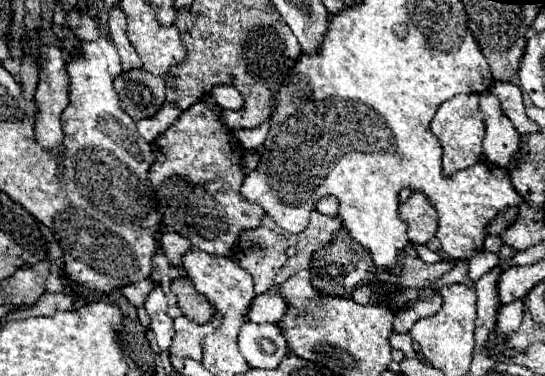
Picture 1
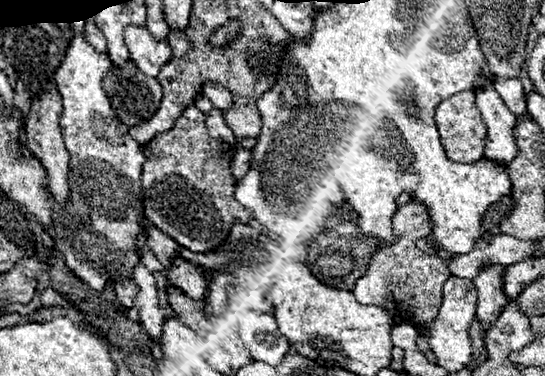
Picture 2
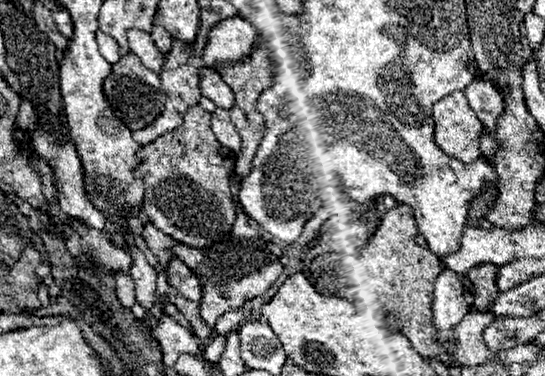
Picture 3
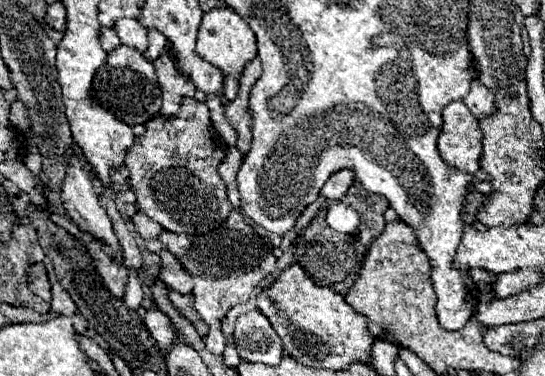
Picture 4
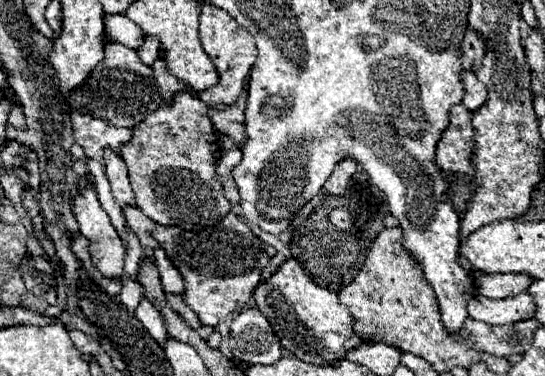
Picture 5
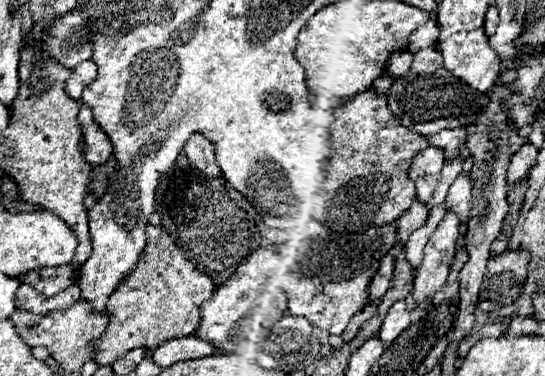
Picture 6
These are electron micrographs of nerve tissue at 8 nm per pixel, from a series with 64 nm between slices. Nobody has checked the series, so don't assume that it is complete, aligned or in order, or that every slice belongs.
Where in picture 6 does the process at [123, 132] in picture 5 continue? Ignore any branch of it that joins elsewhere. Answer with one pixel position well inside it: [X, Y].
[450, 140]

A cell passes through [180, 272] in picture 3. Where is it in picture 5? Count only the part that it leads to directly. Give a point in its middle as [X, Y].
[173, 283]

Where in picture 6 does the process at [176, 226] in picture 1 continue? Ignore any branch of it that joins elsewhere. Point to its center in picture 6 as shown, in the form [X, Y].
[368, 186]

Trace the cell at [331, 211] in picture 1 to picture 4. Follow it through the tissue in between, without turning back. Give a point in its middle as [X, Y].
[337, 186]

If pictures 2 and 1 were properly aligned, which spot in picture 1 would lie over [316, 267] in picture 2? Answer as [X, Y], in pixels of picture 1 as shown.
[313, 272]

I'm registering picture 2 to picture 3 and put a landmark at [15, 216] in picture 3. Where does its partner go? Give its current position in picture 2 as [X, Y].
[10, 213]

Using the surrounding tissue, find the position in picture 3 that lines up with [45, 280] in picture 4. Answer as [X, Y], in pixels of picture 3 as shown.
[47, 287]

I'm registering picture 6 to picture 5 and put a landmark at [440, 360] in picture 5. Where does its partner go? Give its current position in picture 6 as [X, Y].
[105, 354]

